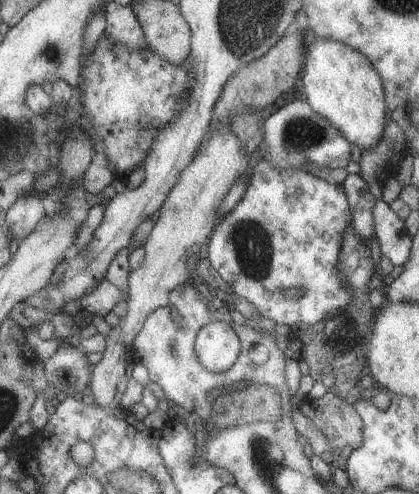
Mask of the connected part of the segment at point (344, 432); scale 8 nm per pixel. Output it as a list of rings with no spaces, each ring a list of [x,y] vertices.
[[[333,391],[322,398],[309,398],[300,402],[300,412],[310,418],[314,426],[324,434],[328,445],[333,450],[344,446],[358,449],[362,444],[363,423],[352,405],[340,400]]]

